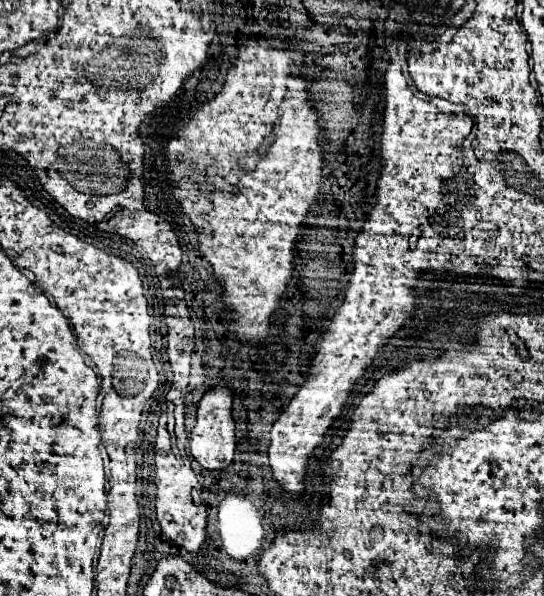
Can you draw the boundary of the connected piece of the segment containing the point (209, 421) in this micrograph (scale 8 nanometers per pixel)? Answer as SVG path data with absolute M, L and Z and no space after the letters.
M221 386L209 390L199 402L197 426L193 428L191 436L191 456L199 462L203 470L225 470L233 464L235 424L231 418L231 402L233 402L233 392Z

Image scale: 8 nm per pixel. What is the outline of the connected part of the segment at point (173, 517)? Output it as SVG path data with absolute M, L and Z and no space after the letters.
M157 454L155 486L157 486L157 500L155 500L157 520L165 536L187 552L193 552L193 554L201 552L205 544L205 536L207 536L207 508L193 500L195 490L201 488L201 484L195 472L191 470L189 458L179 454Z

